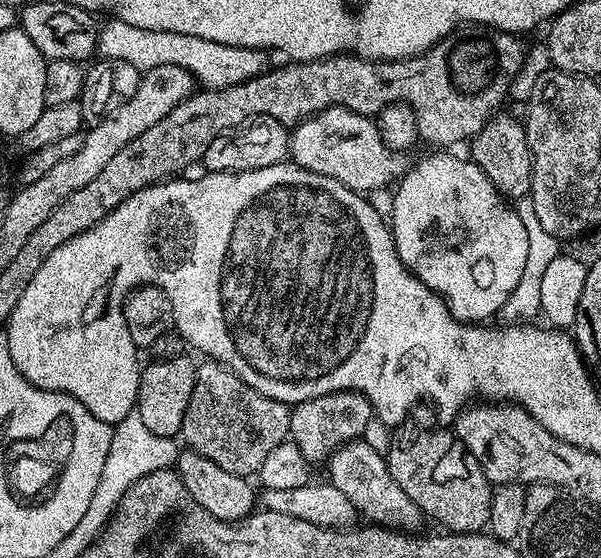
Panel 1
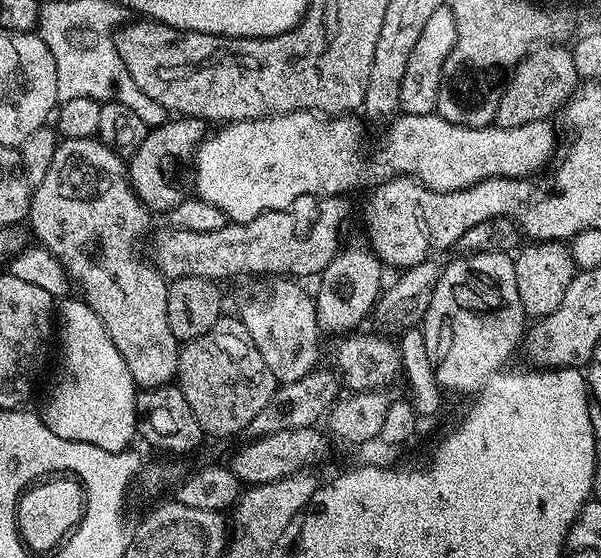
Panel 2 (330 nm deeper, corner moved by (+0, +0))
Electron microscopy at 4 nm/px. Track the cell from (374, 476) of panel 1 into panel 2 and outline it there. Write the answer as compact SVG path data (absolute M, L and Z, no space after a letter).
M276 278L269 288L248 296L240 304L238 318L250 330L258 354L281 385L306 378L318 368L320 360L320 339L322 333L316 317L315 299L303 288L303 283L292 278Z

